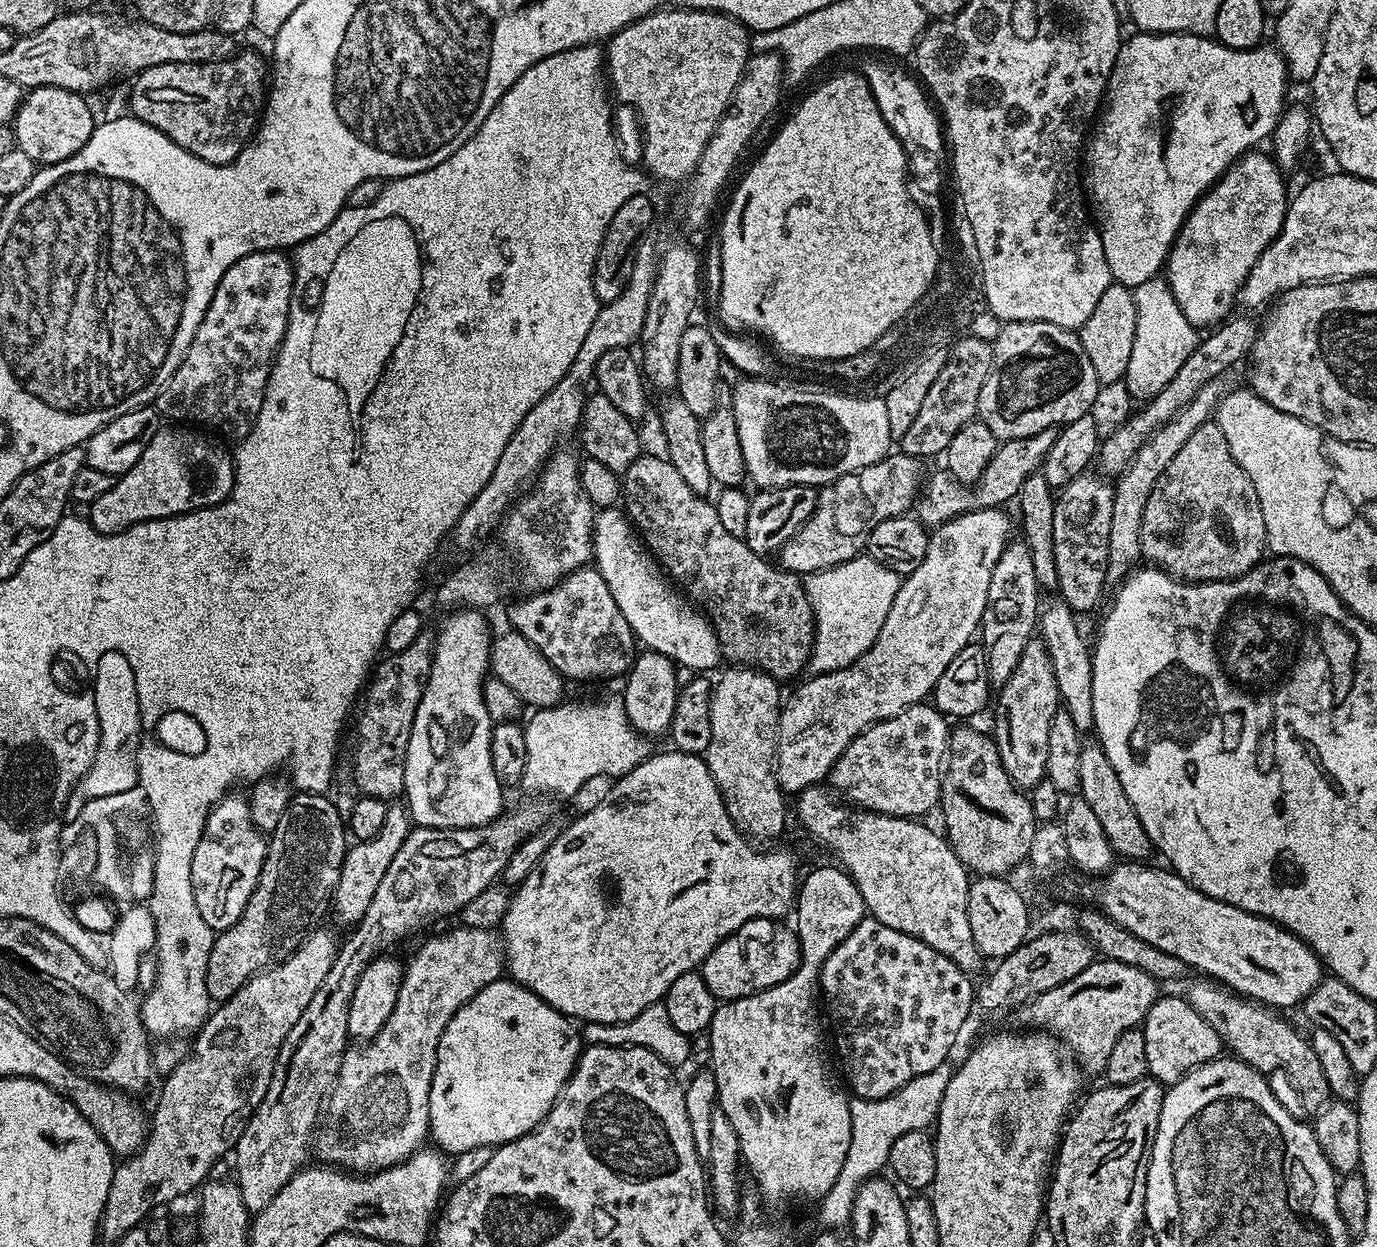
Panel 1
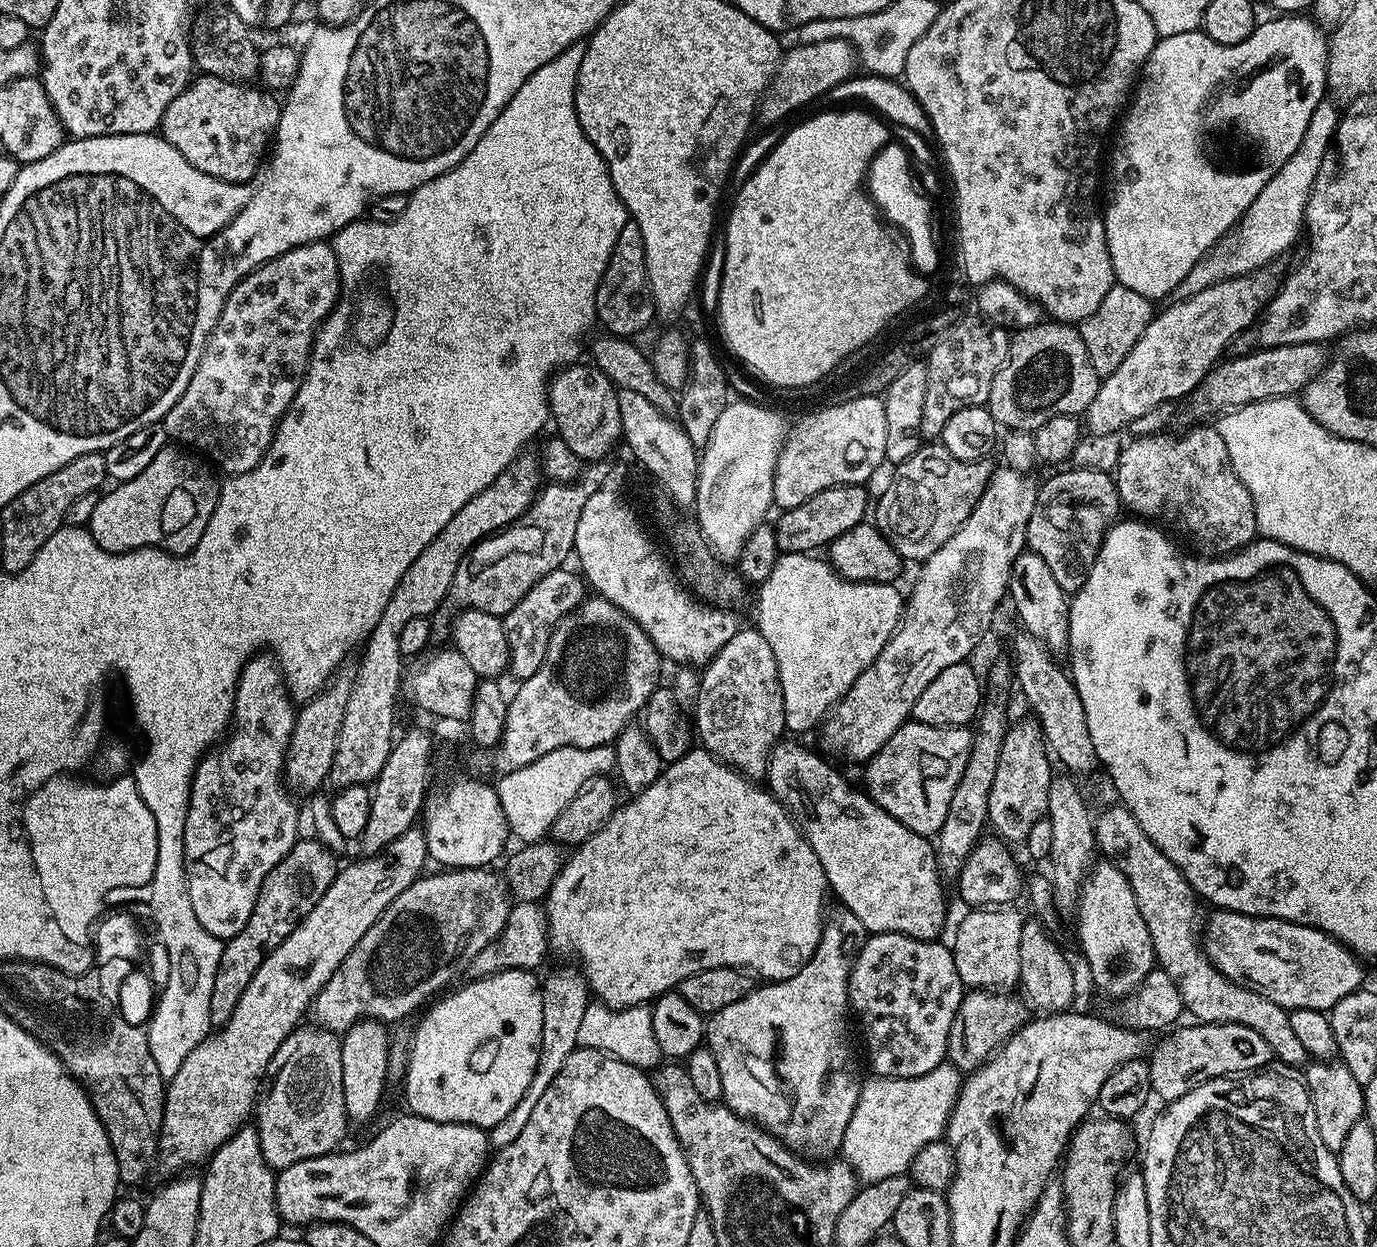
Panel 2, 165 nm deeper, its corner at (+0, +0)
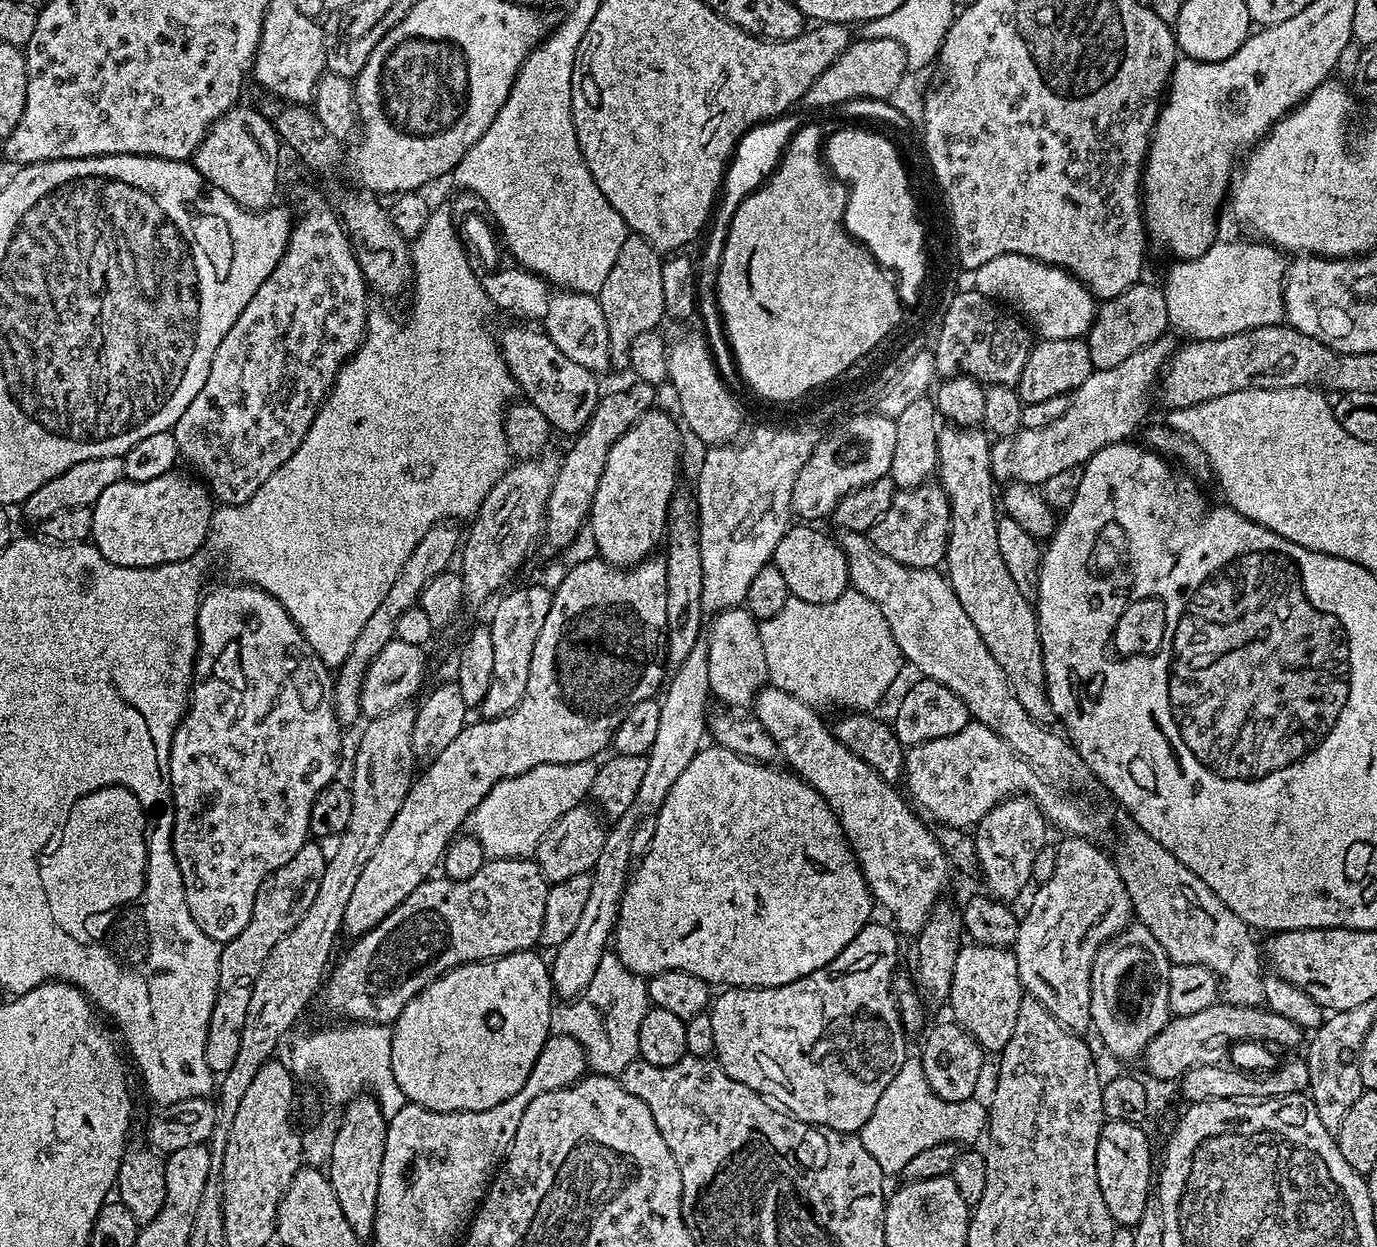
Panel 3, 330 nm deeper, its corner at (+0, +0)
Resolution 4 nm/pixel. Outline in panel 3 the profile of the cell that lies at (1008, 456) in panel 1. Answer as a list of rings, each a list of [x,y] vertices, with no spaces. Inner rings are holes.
[[[939,483],[920,484],[917,488],[897,491],[890,510],[872,527],[870,539],[879,552],[911,568],[936,568],[948,555],[948,535],[952,511],[948,495]]]

